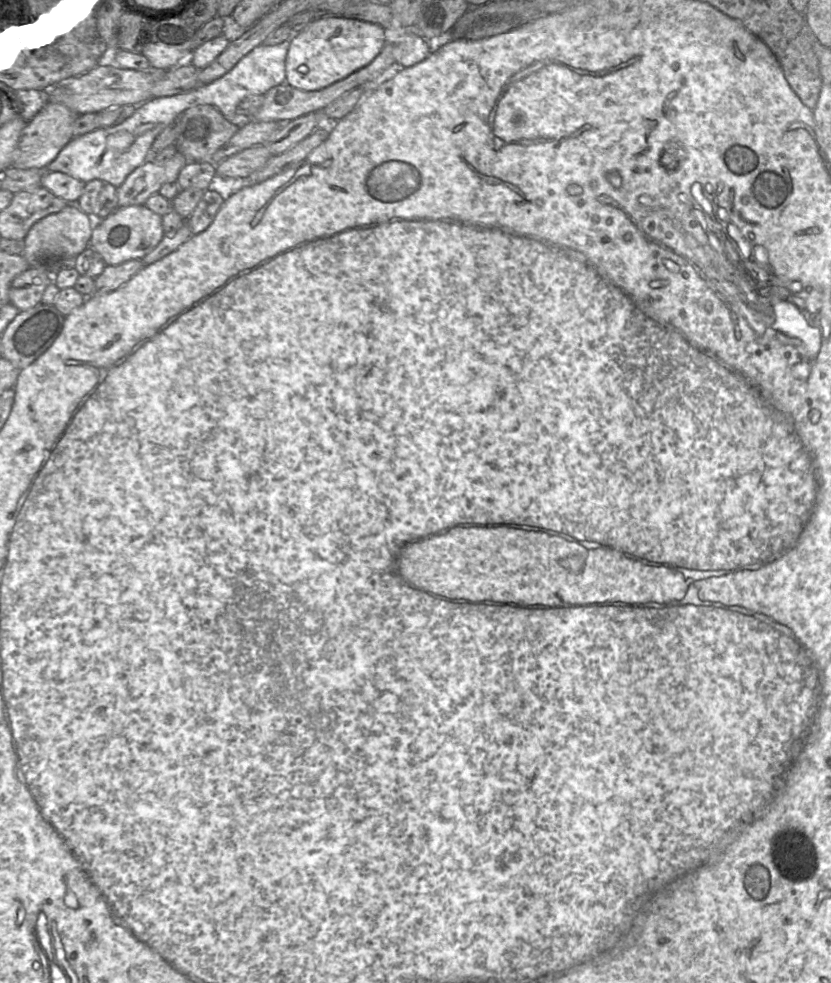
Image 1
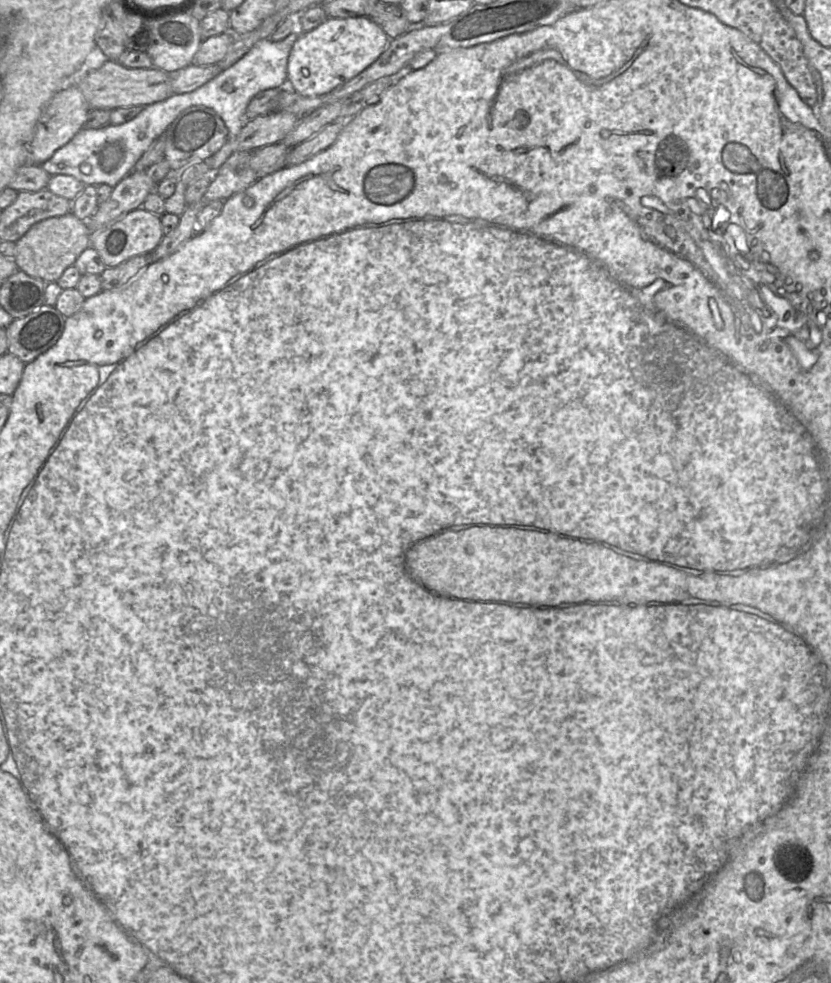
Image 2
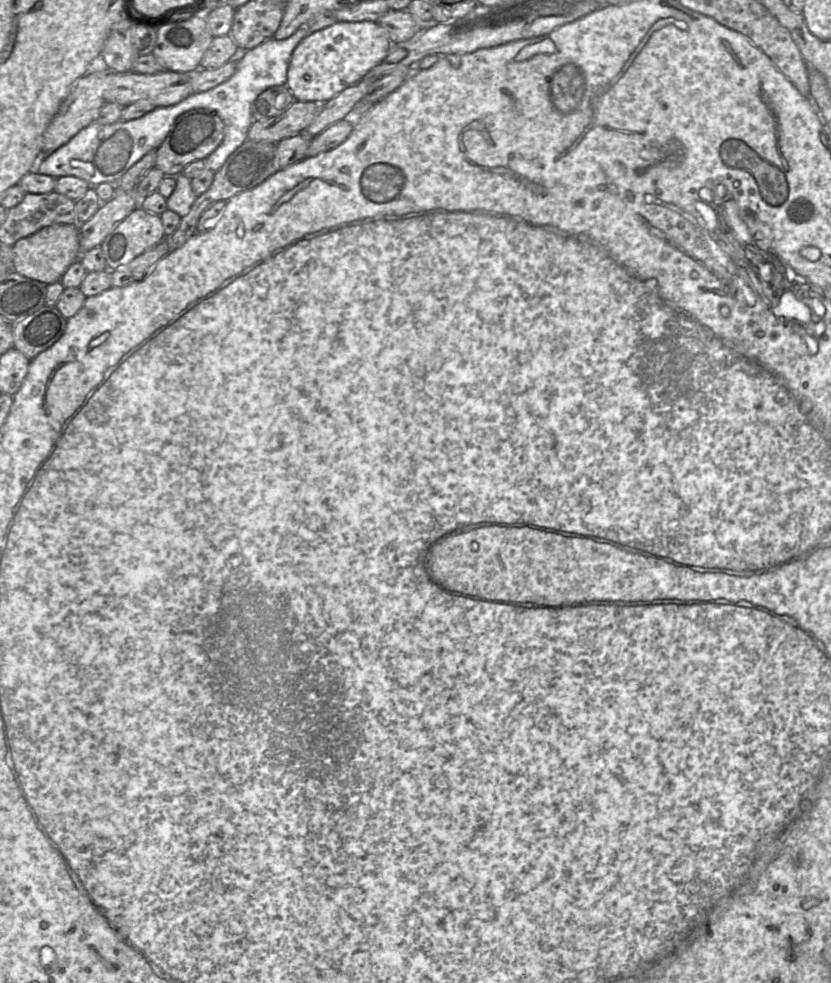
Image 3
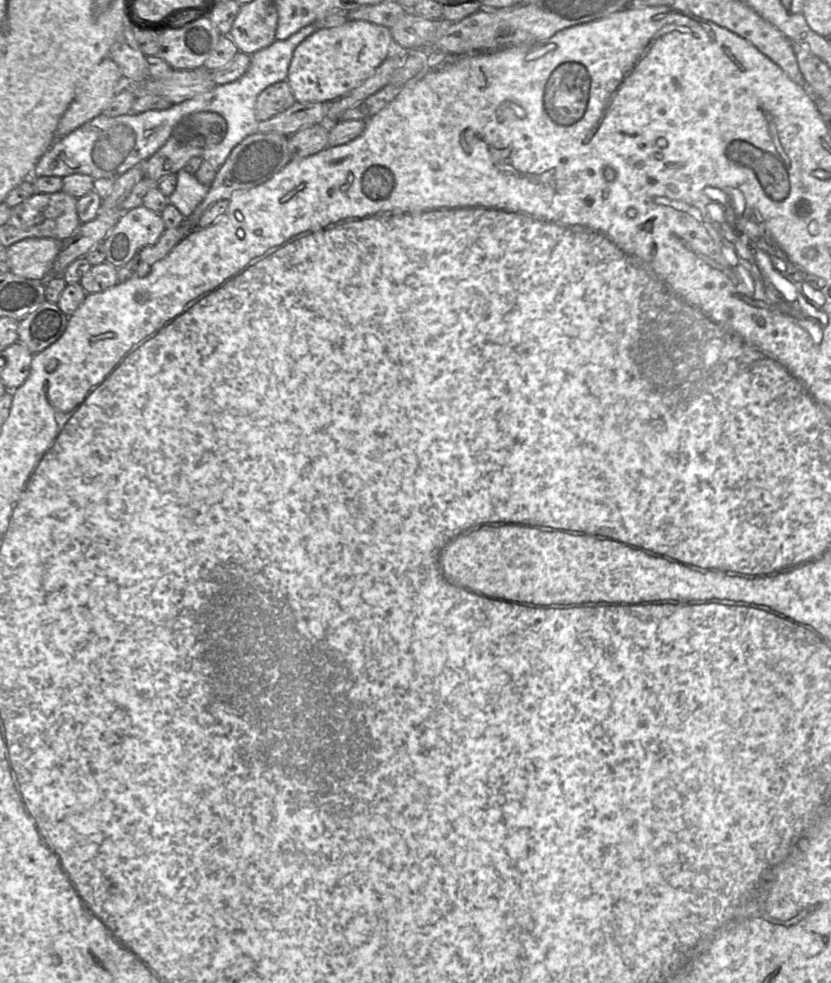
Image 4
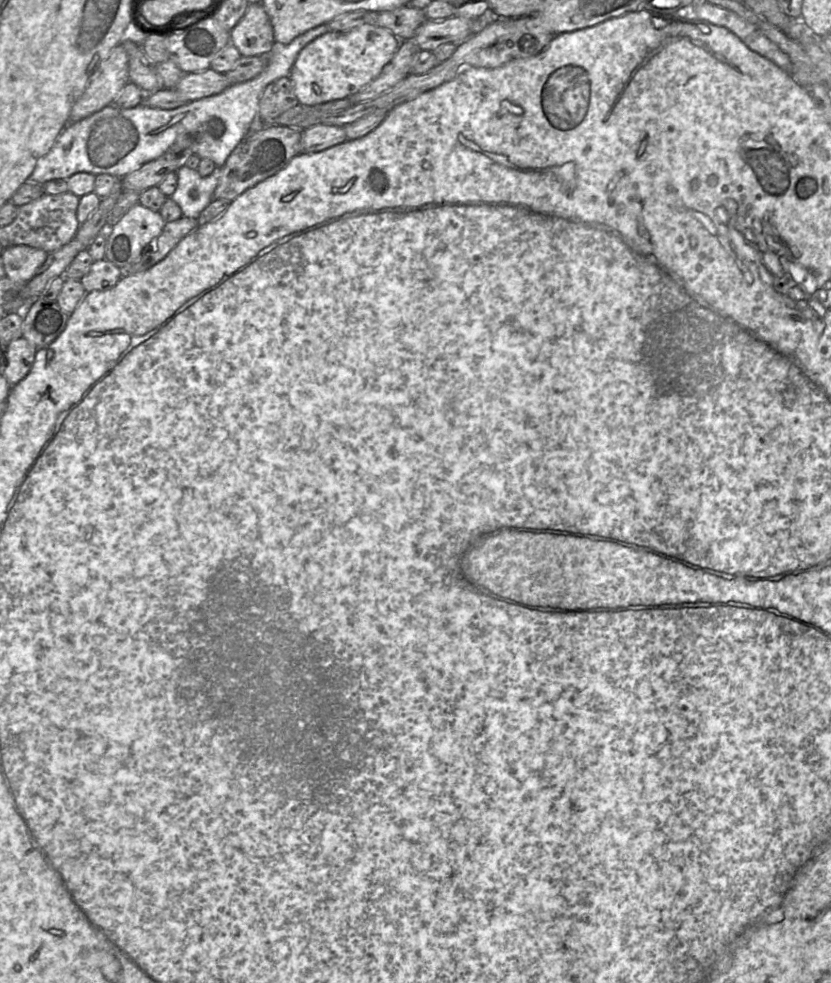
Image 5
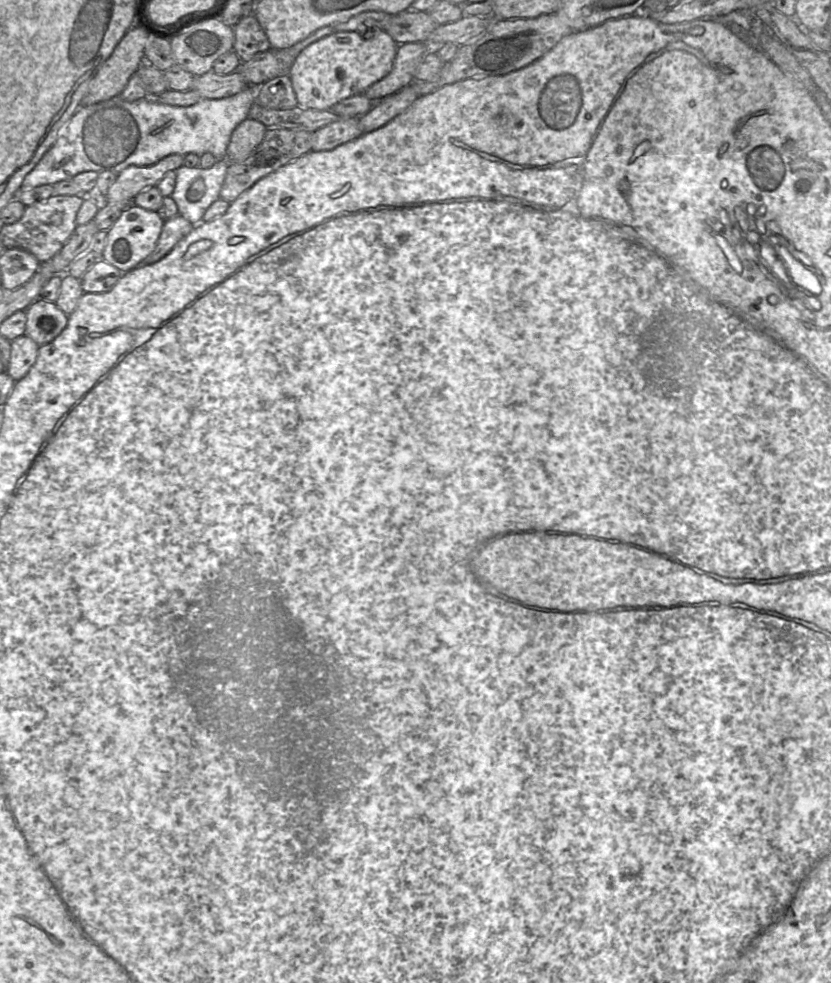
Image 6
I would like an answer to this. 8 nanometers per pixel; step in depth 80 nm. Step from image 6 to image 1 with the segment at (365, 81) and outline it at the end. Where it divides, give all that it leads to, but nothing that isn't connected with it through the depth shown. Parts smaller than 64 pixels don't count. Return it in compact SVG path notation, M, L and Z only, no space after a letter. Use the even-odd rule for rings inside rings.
M317 16L305 29L292 33L286 57L286 83L304 91L324 89L370 64L391 37L378 24L345 16Z

